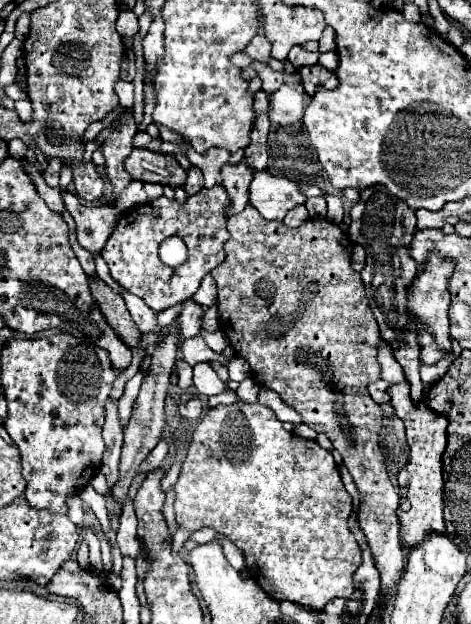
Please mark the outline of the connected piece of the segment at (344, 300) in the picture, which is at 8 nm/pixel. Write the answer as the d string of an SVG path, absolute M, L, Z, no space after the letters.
M250 204L240 214L228 218L228 232L230 238L224 242L226 258L210 272L218 286L220 330L226 334L236 354L250 364L252 378L260 386L278 392L280 398L304 418L304 424L326 434L332 446L342 454L360 492L360 528L380 572L382 606L388 608L404 570L404 550L400 546L400 524L396 518L400 496L388 478L384 456L378 446L382 410L366 390L370 382L380 380L376 350L382 338L362 278L350 266L350 244L346 242L346 234L326 218L308 218L302 226L288 228L284 222L264 220Z

